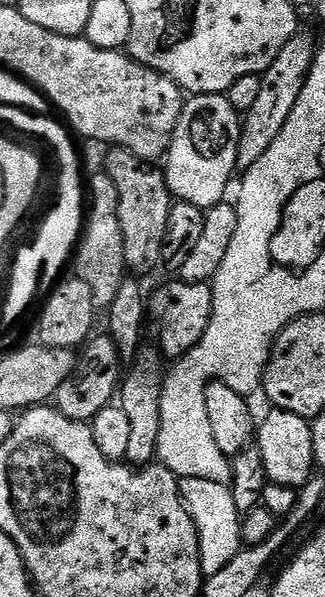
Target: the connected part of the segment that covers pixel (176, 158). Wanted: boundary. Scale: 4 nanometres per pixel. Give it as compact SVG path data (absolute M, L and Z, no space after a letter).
M197 94L184 101L165 155L165 177L172 199L197 204L207 212L226 196L227 185L237 174L240 125L240 111L229 104L226 94Z

